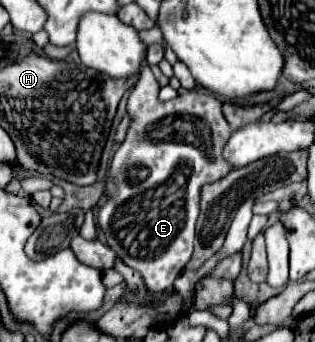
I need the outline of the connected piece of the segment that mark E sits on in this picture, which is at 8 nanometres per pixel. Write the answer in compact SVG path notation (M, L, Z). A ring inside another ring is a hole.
M143 59L143 71L135 83L129 101L127 113L131 125L125 141L115 151L105 183L107 201L97 209L97 229L105 235L107 247L111 247L117 257L139 271L145 279L149 291L165 291L173 285L175 277L183 271L193 253L195 239L195 221L199 217L199 195L201 187L223 179L233 167L223 157L223 147L229 141L233 129L221 113L223 101L209 93L189 91L171 101L159 101L159 83L155 81L147 59ZM129 167L139 167L145 171L143 179L129 179Z

